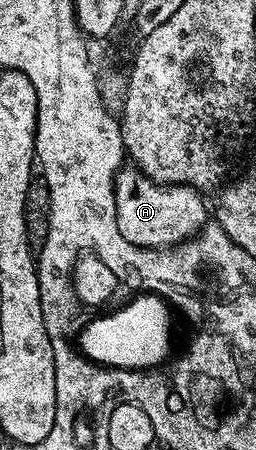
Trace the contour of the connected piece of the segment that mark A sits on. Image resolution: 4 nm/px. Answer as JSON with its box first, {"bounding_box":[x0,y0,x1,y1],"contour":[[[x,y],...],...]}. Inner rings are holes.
{"bounding_box":[114,167,207,250],"contour":[[[129,167],[114,179],[116,198],[116,226],[119,234],[135,248],[170,250],[183,242],[197,237],[207,223],[203,193],[182,184],[158,184],[139,170]]]}

